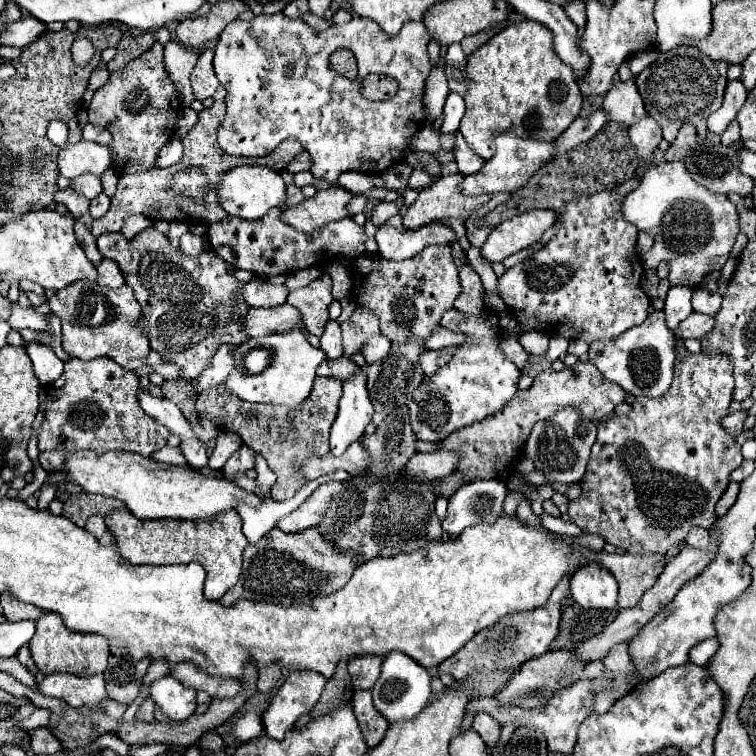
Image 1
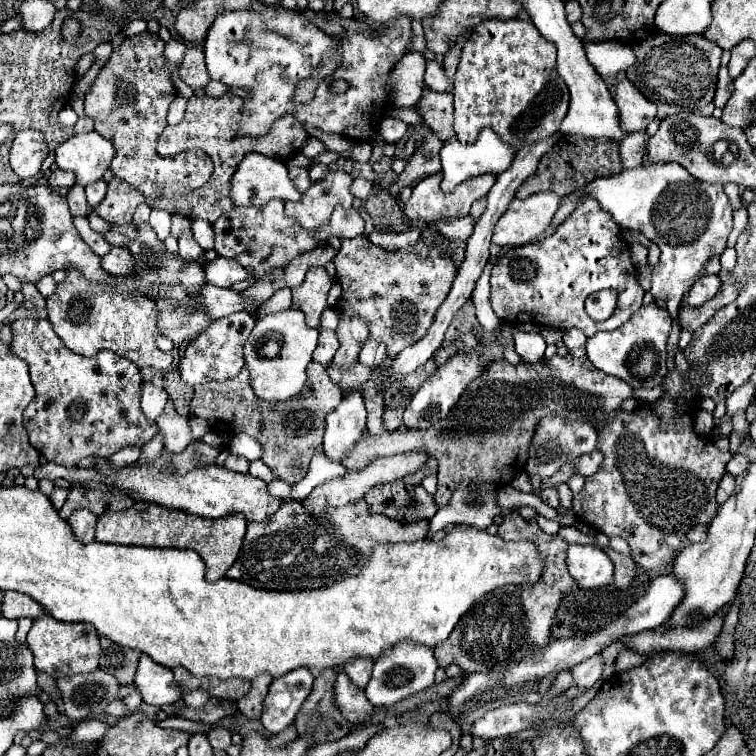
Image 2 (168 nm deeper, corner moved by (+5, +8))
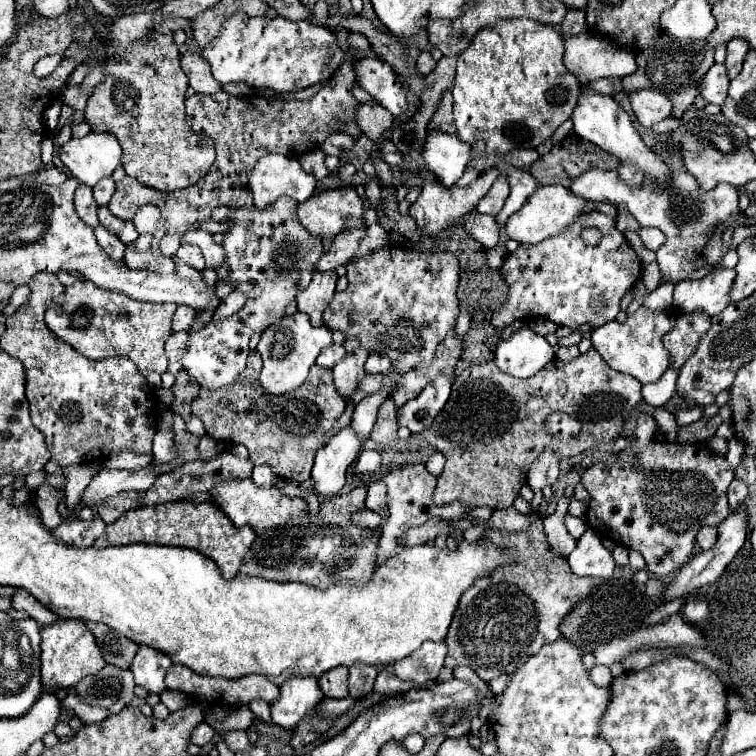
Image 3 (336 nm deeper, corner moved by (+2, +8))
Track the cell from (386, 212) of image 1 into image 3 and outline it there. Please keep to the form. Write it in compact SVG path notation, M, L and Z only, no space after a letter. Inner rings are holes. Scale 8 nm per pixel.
M446 91L442 95L442 103L434 117L428 123L430 131L454 131L454 121L452 121L452 93Z

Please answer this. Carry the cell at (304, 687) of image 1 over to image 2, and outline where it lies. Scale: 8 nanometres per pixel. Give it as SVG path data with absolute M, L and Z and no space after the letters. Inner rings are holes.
M303 667L273 679L261 715L261 723L269 733L281 733L295 721L297 711L313 689L313 681L315 677Z

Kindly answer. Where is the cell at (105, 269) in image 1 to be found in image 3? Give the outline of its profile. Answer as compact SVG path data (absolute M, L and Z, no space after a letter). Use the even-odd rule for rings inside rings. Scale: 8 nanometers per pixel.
M132 245L126 247L124 259L130 269L148 269L158 273L176 273L176 265L170 257L164 257L160 251L136 251Z

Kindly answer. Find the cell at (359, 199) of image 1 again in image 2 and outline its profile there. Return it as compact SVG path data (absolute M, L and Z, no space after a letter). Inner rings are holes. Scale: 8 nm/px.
M355 179L353 185L351 185L351 191L355 197L359 199L367 199L373 191L373 181L367 181L367 179Z

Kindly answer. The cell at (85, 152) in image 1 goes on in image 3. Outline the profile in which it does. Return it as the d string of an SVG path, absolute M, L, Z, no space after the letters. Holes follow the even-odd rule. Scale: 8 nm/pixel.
M92 131L82 139L64 143L60 161L80 183L94 187L120 165L120 145L114 135Z

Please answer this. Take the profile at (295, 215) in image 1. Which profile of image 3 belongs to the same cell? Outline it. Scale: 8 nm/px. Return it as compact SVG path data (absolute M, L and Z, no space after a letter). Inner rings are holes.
M338 187L338 189L326 189L316 195L312 195L308 201L300 203L296 209L296 215L300 223L318 237L336 237L344 231L344 219L346 217L362 217L362 199L358 197L354 187Z

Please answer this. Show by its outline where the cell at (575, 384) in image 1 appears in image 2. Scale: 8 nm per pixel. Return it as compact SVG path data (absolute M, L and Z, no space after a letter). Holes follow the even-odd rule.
M553 355L551 359L543 359L539 361L539 365L511 365L505 359L495 359L487 365L487 371L483 371L481 377L473 379L469 383L469 387L465 389L465 393L459 397L459 401L453 405L451 413L447 417L443 417L441 421L437 421L435 425L427 427L427 429L407 429L407 431L393 431L393 433L385 433L381 437L361 437L359 445L355 445L355 449L345 457L343 465L351 471L359 471L363 467L367 467L369 463L373 463L379 457L387 457L387 455L397 455L397 453L407 453L407 451L425 451L431 457L437 459L439 463L439 483L437 483L437 493L433 495L433 501L437 507L443 507L455 487L467 479L475 481L481 479L483 483L489 483L493 487L505 487L511 485L511 481L525 471L525 463L527 463L527 449L529 449L529 441L535 433L535 427L539 425L539 419L547 417L547 415L559 415L563 419L573 419L573 421L589 421L589 423L607 423L615 417L617 409L621 407L621 403L625 399L633 397L633 387L627 385L627 381L619 379L619 377L611 377L599 369L595 369L595 365L591 365L591 361L587 357L559 357Z

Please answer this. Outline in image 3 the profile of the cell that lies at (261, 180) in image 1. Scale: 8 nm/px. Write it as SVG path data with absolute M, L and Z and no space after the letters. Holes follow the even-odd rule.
M268 153L248 173L248 189L254 197L254 207L266 209L280 195L288 195L298 203L306 201L316 189L316 179L304 173L296 159Z

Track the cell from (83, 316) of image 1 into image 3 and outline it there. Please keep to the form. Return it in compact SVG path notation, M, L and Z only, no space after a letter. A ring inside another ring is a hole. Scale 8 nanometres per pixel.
M78 279L64 289L64 301L46 311L46 325L52 333L70 343L88 359L104 359L110 355L128 357L136 363L142 375L148 371L166 373L168 359L164 355L164 343L170 337L174 303L140 303L122 293L110 293L98 289L92 281Z

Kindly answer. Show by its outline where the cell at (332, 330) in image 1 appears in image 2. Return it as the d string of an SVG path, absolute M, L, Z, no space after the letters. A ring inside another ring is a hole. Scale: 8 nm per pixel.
M319 331L321 337L319 337L319 345L317 349L313 351L313 361L321 363L321 365L329 365L337 347L339 347L339 341L337 341L337 335L333 331Z

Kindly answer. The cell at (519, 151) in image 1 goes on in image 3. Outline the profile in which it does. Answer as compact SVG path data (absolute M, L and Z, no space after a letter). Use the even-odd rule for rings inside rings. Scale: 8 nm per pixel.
M428 133L424 145L426 167L446 185L452 187L466 171L466 165L472 161L470 145L462 143L458 135L446 133Z

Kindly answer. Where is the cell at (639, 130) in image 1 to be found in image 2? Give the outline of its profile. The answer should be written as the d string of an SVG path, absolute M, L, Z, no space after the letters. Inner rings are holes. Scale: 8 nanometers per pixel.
M637 131L637 133L629 133L627 139L619 145L619 153L621 153L621 163L623 169L633 169L633 167L641 167L643 163L643 155L645 155L645 133Z

